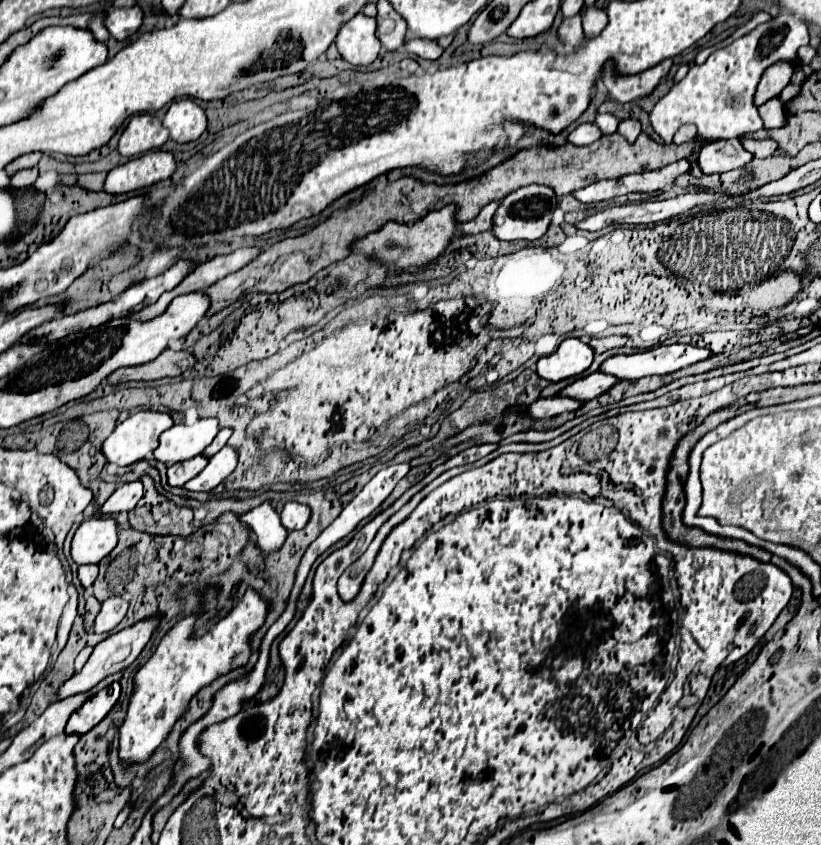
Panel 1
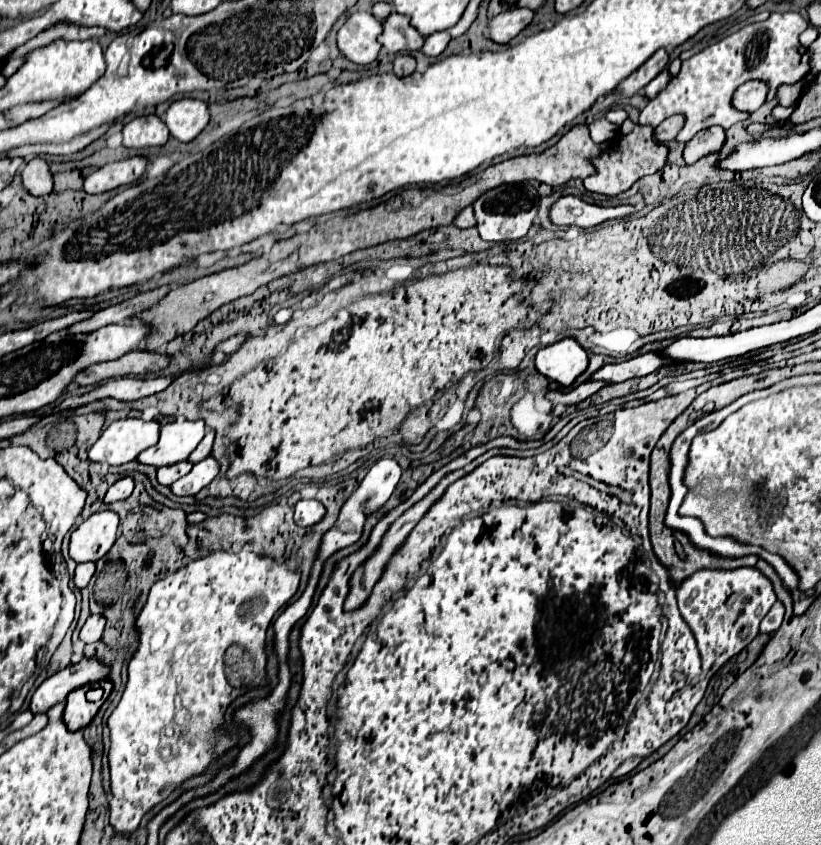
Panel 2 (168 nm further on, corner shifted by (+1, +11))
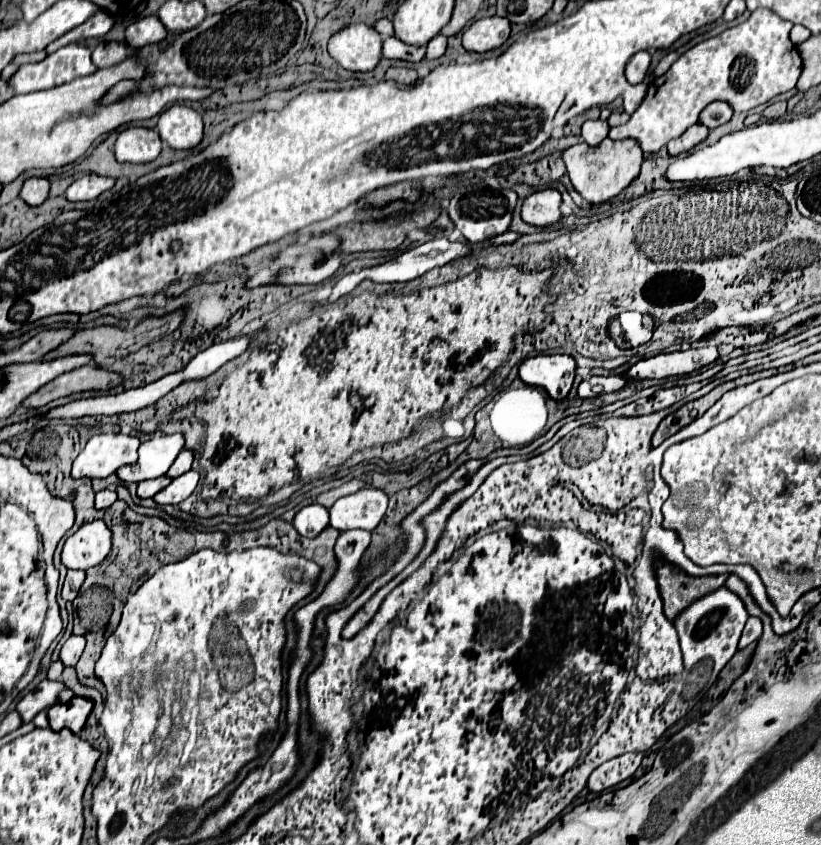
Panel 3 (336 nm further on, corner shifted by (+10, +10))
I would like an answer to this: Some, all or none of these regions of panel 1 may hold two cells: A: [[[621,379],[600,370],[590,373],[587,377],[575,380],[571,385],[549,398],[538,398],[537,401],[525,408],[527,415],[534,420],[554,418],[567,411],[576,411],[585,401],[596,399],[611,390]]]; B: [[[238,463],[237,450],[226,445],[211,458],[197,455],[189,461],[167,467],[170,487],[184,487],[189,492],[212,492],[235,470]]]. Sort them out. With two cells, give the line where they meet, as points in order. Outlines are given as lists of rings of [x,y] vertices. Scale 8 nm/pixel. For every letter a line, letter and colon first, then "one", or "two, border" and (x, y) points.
A: two, border (558, 394), (570, 396), (583, 402)
B: two, border (209, 458), (205, 465), (182, 485)

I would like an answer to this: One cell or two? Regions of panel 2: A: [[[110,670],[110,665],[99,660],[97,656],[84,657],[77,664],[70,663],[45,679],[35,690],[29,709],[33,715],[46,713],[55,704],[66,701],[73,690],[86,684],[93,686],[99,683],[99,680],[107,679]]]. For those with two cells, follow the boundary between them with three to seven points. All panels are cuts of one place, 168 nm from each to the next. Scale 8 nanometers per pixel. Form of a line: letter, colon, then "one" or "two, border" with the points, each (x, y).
A: one

